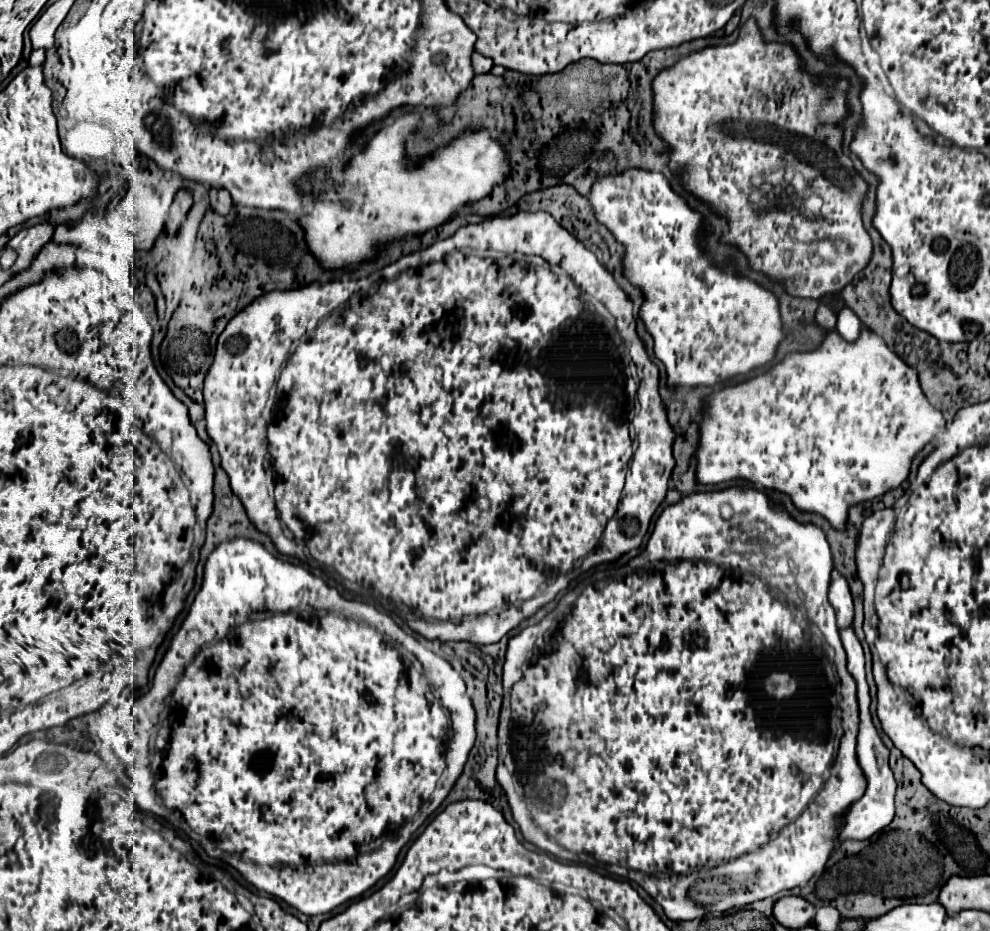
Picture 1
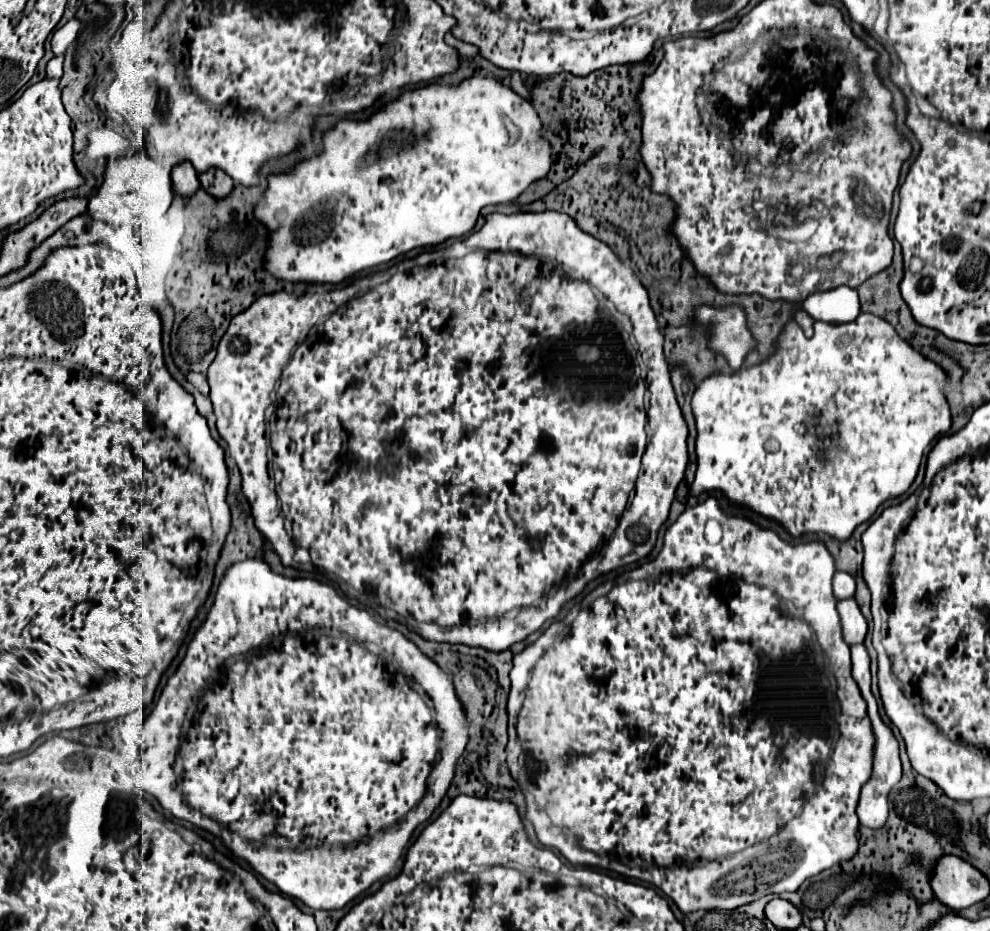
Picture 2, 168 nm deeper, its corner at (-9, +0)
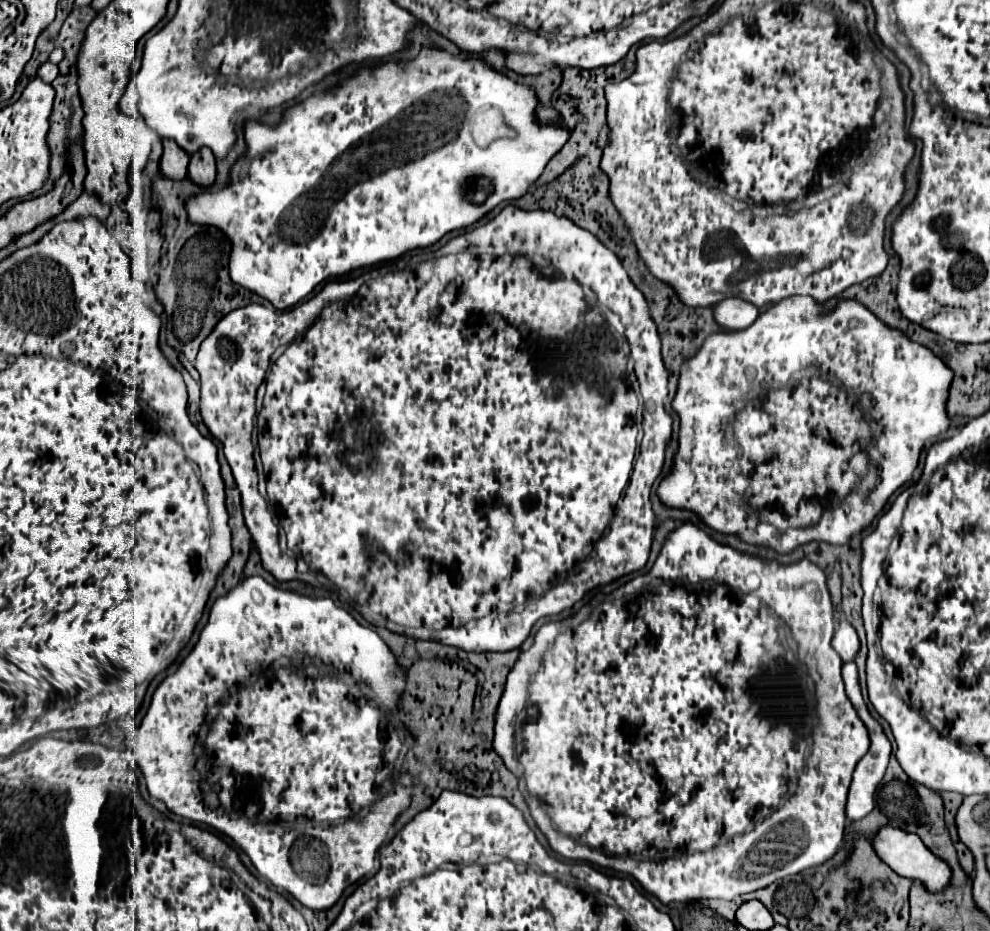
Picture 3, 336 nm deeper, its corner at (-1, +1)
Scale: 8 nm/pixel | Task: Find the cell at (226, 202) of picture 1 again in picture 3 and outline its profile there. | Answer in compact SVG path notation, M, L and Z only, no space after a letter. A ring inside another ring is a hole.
M201 147L197 153L191 155L189 163L189 179L199 187L211 187L215 183L215 157L209 147Z

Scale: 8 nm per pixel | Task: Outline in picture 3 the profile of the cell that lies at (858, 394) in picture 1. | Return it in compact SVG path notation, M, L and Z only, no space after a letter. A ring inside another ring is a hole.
M787 297L775 303L769 311L761 313L751 327L711 335L703 341L699 353L681 365L679 387L673 399L673 409L681 417L679 451L675 455L673 473L657 489L657 495L665 505L695 511L701 521L721 533L737 533L747 543L769 545L777 553L789 553L797 545L809 543L811 539L843 545L849 543L851 535L867 527L883 509L887 499L913 477L925 441L945 433L949 427L945 403L953 371L929 349L911 343L901 331L887 327L857 301L841 299L831 317L819 315L817 311L821 311L821 307L815 299ZM807 367L817 367L821 373L829 371L831 381L811 377L803 379L801 385L791 385L791 375L804 374ZM837 379L841 379L845 387L857 387L873 399L868 416L881 427L881 435L877 437L875 445L881 453L877 481L875 487L865 495L847 493L855 489L861 463L867 465L867 455L861 449L861 441L871 437L871 427L863 411L859 411L853 397L845 393L845 387ZM775 383L787 385L779 387ZM729 425L733 427L733 433L729 431ZM749 493L753 495L755 507L749 507ZM831 495L845 499L831 499ZM789 499L795 499L793 523L787 505ZM825 501L829 501L829 507L825 507L825 515L821 515ZM725 503L733 505L727 509ZM757 507L765 507L769 511L761 517L763 523L757 523ZM819 517L821 523L817 523ZM769 523L781 531L789 527L789 531L785 531L785 535L777 535ZM815 523L817 527L809 527ZM795 527L801 527L801 531L795 531Z

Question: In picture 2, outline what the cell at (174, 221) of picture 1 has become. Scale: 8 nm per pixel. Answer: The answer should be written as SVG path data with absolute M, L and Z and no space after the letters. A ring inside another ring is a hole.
M187 160L173 166L171 184L173 184L173 190L183 198L189 198L201 186L199 180L197 180L197 172L195 172L193 164L187 162Z

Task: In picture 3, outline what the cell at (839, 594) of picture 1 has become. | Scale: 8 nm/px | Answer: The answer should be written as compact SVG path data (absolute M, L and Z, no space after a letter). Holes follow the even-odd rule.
M843 617L837 625L837 631L833 635L833 649L841 655L843 661L853 661L859 649L859 637L855 627Z

